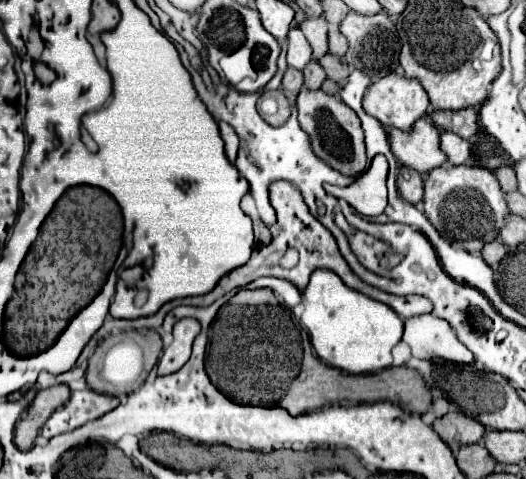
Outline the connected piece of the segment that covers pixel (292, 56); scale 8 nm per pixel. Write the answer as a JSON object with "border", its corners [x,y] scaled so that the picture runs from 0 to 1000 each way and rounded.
{"border":[[[553,58],[549,75],[549,109],[546,109],[546,134],[553,142],[576,146],[587,129],[591,129],[591,92],[587,84],[576,75],[576,67],[568,58]]]}

